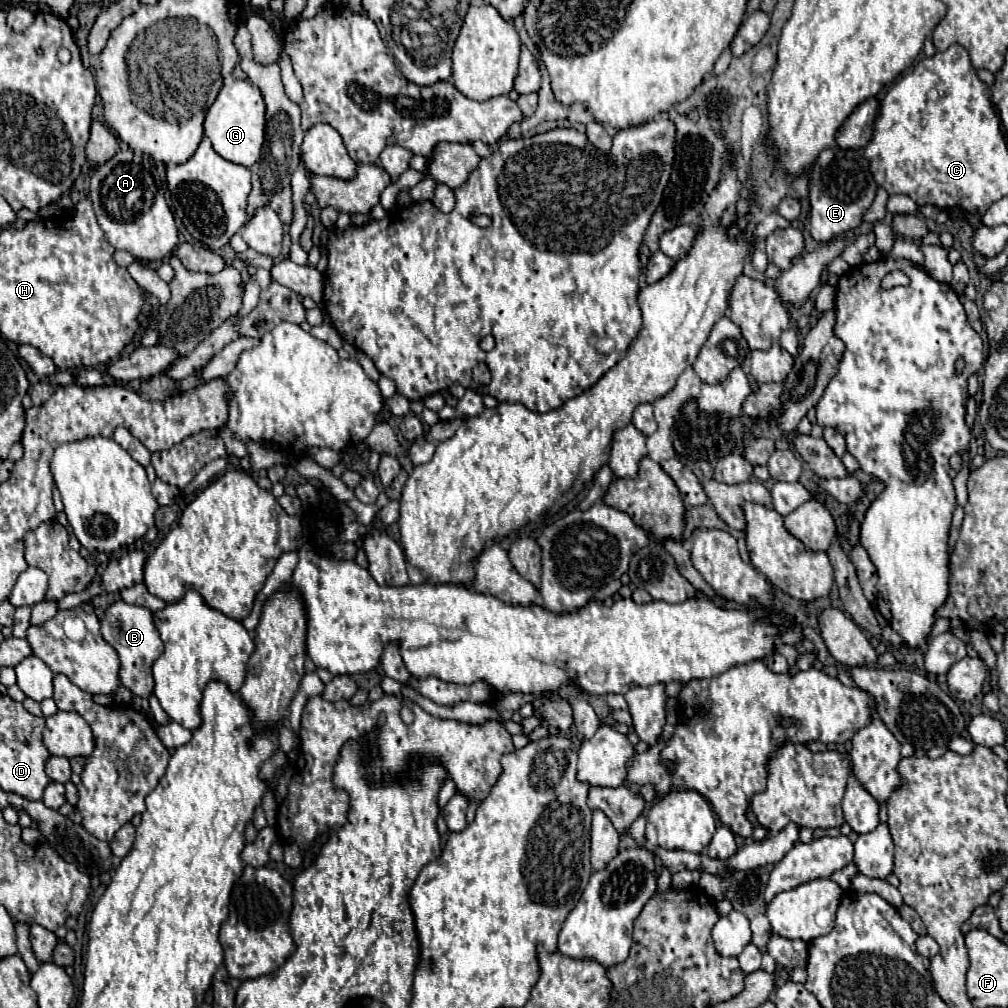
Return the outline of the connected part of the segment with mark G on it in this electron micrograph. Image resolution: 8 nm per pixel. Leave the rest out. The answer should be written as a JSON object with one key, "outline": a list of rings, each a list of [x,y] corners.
{"outline":[[[227,76],[217,100],[205,116],[205,136],[211,140],[215,152],[225,160],[247,168],[253,166],[259,160],[265,142],[265,102],[261,90],[249,80]]]}

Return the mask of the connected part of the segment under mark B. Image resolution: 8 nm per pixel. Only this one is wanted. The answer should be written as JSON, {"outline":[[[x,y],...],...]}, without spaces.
{"outline":[[[113,602],[101,620],[101,634],[103,638],[117,650],[121,660],[121,678],[125,688],[129,688],[135,696],[149,698],[153,694],[153,676],[151,666],[159,654],[163,654],[163,642],[159,638],[159,632],[153,624],[153,614],[147,608],[131,606],[121,602]]]}

